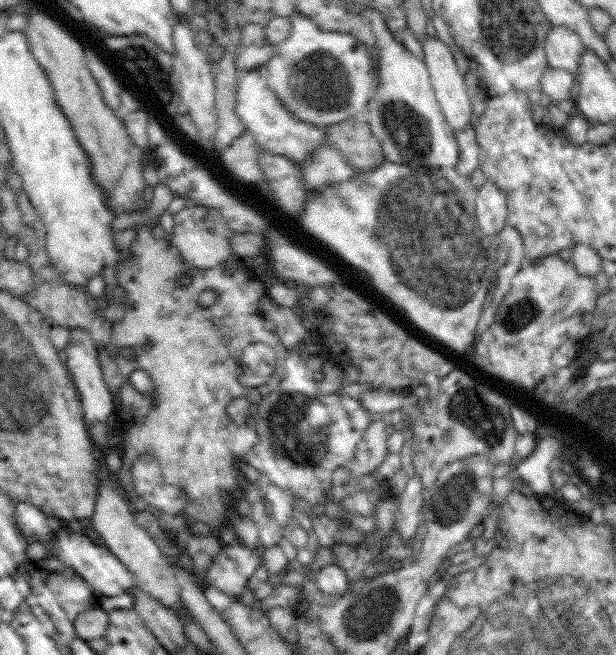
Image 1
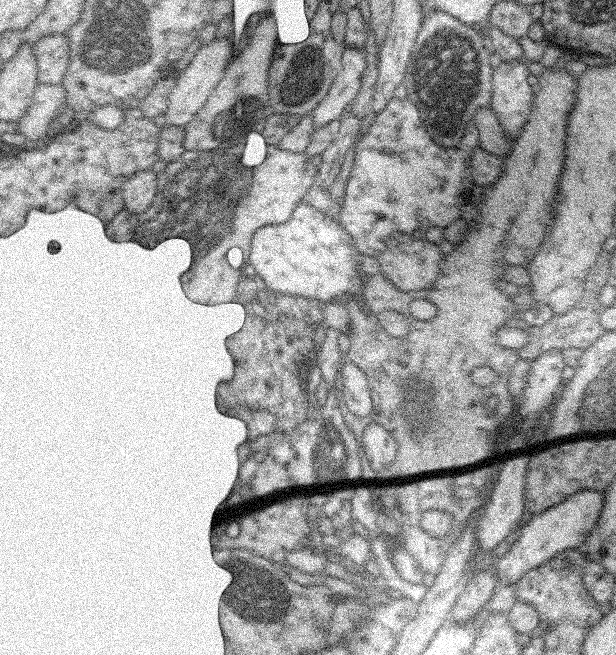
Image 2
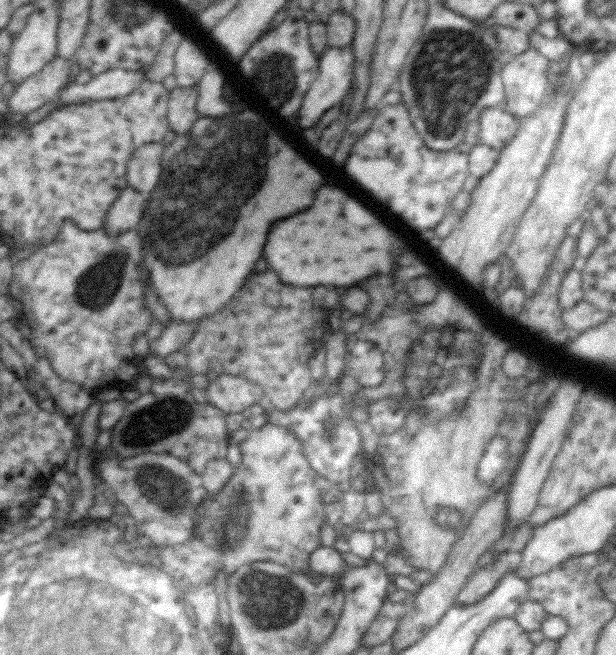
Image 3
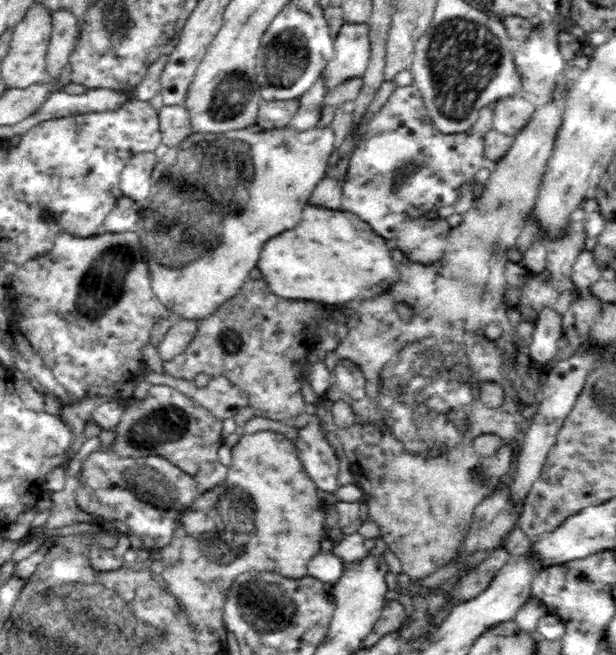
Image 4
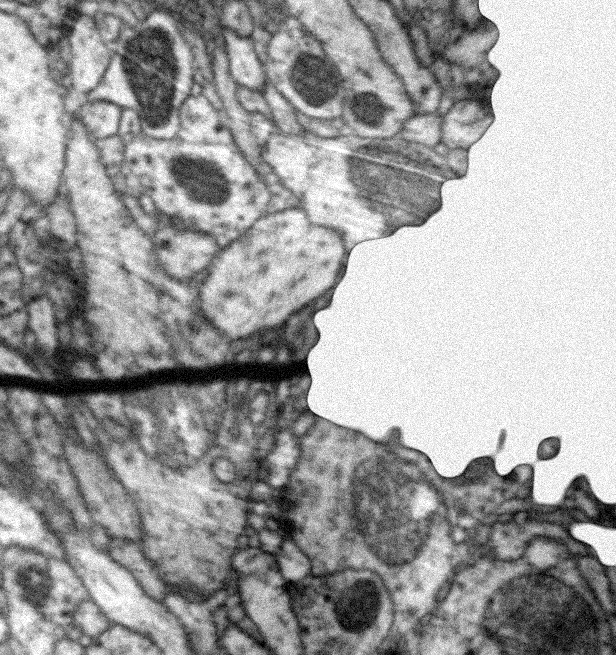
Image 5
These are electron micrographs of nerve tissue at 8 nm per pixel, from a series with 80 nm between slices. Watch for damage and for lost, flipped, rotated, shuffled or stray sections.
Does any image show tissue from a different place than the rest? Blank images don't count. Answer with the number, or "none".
none

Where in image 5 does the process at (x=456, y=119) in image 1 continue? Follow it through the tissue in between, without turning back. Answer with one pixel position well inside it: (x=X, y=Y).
(x=395, y=46)

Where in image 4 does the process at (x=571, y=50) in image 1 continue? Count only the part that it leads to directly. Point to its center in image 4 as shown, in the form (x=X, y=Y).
(x=64, y=25)

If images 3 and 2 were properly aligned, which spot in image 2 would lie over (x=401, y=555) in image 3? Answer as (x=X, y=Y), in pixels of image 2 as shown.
(x=398, y=562)

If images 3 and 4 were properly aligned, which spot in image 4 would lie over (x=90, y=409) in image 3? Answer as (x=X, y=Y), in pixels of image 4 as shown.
(x=85, y=416)

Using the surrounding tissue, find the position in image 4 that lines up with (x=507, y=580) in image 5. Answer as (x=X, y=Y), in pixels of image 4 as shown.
(x=105, y=588)

